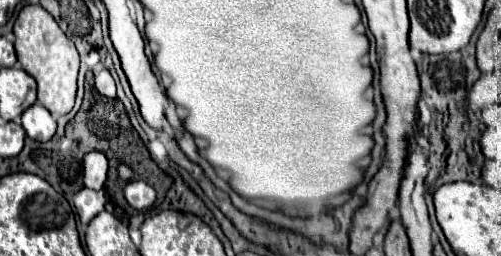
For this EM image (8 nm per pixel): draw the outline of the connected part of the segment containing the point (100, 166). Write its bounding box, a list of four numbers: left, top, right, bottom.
[82,151,107,191]

